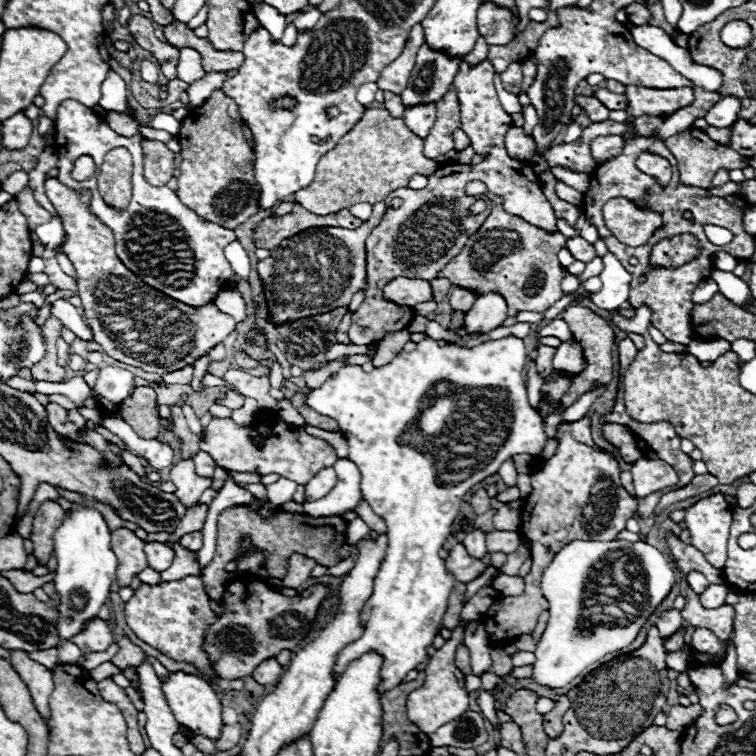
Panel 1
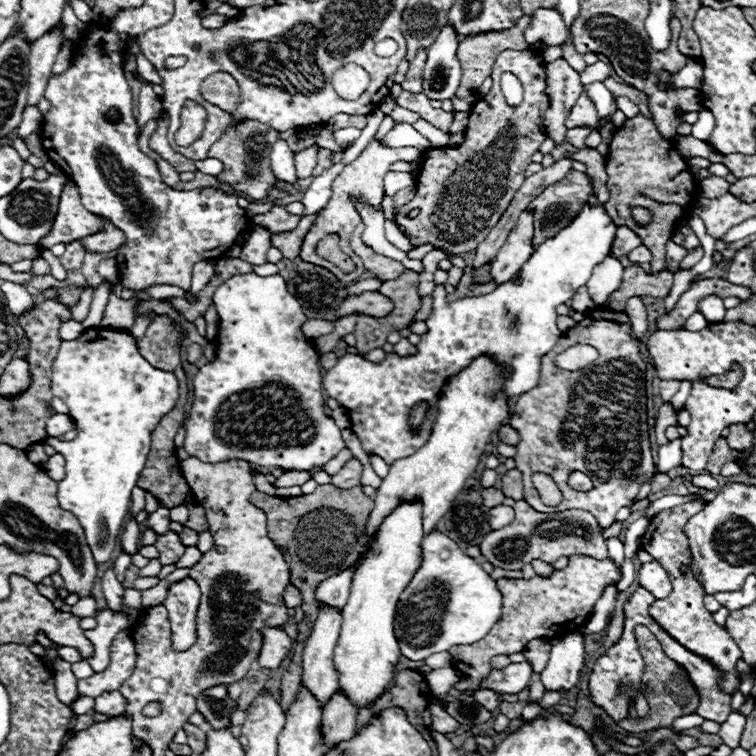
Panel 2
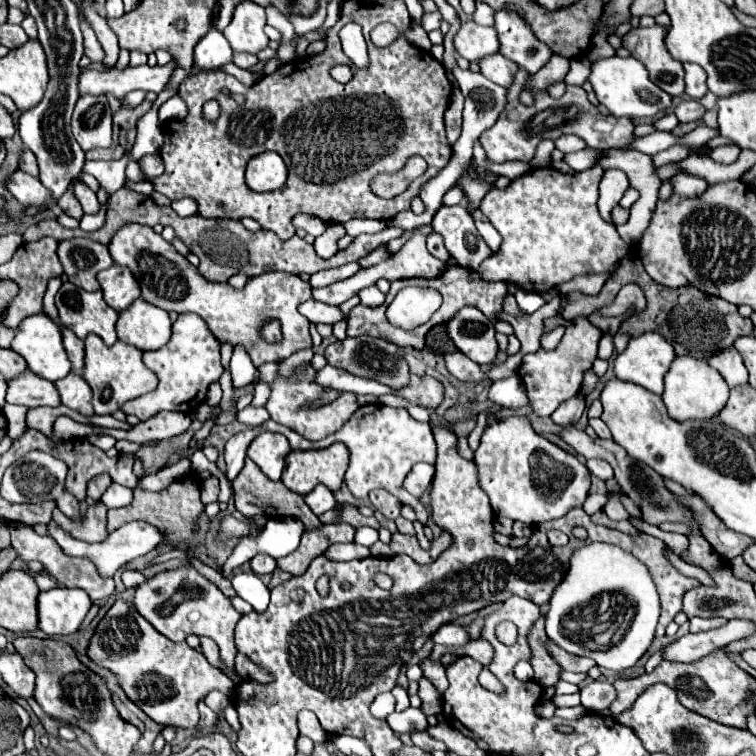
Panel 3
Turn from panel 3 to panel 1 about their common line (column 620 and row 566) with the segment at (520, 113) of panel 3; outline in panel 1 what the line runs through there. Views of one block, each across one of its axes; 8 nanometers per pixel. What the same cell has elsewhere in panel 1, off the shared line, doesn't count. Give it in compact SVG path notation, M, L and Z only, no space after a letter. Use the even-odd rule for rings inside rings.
M120 528L112 532L112 548L118 558L118 570L116 570L118 584L130 586L132 576L148 566L144 554L144 540L140 540L132 530Z

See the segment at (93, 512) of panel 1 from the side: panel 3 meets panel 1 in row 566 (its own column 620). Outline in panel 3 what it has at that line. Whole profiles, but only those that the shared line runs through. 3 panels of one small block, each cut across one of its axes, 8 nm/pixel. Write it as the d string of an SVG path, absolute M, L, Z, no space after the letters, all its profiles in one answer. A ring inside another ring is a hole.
M612 56L612 58L602 58L592 62L592 72L588 76L598 100L602 106L608 108L608 112L612 116L654 116L654 114L662 114L666 112L666 108L672 102L672 96L668 96L664 90L660 90L650 78L648 78L648 70L646 66L642 66L642 62L638 62L636 58L628 56L628 58L620 58L620 56Z

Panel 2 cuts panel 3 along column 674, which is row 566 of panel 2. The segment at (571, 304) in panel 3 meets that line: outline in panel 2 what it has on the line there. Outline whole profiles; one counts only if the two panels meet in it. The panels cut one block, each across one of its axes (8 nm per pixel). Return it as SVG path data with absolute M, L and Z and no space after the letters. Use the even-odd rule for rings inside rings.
M322 484L316 488L316 492L296 498L270 498L266 494L254 492L250 502L266 512L268 534L282 550L290 566L290 584L302 592L302 610L306 614L304 620L298 624L298 644L304 644L312 634L314 620L320 608L314 594L318 584L332 574L354 566L366 552L364 528L374 508L374 500L366 496L360 486L342 490L332 484Z

